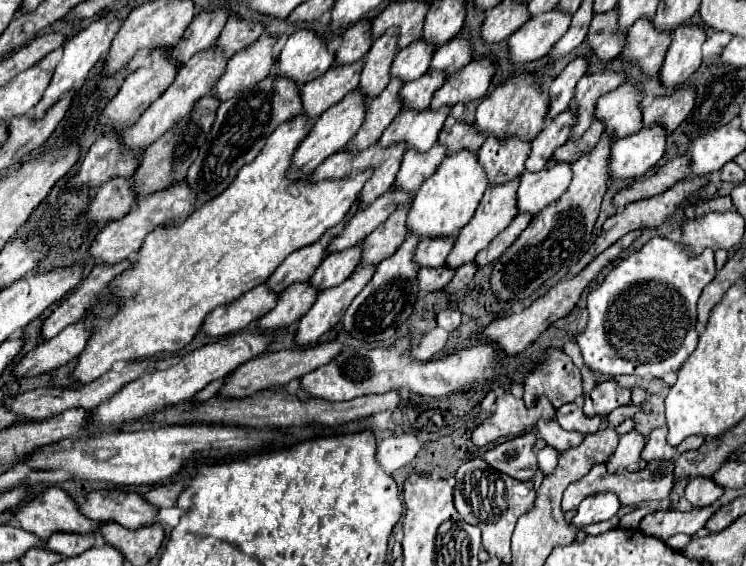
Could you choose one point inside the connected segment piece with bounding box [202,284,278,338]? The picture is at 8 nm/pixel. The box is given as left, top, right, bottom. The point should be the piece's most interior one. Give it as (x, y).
(236, 316)

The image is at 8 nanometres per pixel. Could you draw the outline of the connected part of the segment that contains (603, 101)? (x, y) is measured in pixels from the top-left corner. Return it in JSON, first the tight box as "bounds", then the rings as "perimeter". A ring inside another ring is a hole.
{"bounds":[596,82,642,138],"perimeter":[[[630,82],[604,94],[598,100],[596,118],[604,120],[606,130],[612,130],[616,138],[624,138],[642,128],[642,92]]]}

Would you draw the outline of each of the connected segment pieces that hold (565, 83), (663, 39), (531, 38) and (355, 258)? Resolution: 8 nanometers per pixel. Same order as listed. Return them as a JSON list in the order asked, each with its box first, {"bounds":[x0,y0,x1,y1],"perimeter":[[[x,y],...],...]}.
[{"bounds":[548,56,588,120],"perimeter":[[[578,56],[574,58],[560,76],[554,78],[554,82],[550,84],[550,110],[548,110],[548,120],[554,118],[558,112],[564,112],[564,108],[568,108],[572,96],[574,96],[574,88],[576,82],[586,74],[588,70],[588,58],[586,56]]]},{"bounds":[622,20,670,76],"perimeter":[[[636,20],[628,30],[628,42],[622,54],[634,60],[648,76],[654,76],[662,68],[670,40],[670,32],[656,32],[652,20]]]},{"bounds":[508,8,572,64],"perimeter":[[[554,8],[540,16],[530,18],[508,38],[508,52],[514,62],[528,64],[550,52],[550,48],[564,36],[572,14]]]},{"bounds":[310,244,362,290],"perimeter":[[[360,244],[346,248],[344,252],[328,254],[324,264],[310,278],[310,284],[318,290],[326,290],[326,288],[342,284],[356,270],[356,266],[360,264],[360,258],[362,258],[362,246]]]}]

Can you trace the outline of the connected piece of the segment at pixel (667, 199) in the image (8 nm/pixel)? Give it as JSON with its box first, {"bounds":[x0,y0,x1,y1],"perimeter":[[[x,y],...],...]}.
{"bounds":[594,176,706,252],"perimeter":[[[694,176],[690,182],[678,182],[676,186],[672,186],[670,190],[666,190],[664,194],[658,194],[658,196],[654,196],[654,198],[628,204],[624,210],[620,210],[618,214],[614,214],[612,218],[608,218],[608,220],[604,222],[604,228],[602,228],[600,236],[596,238],[596,242],[594,242],[596,252],[604,252],[610,244],[614,244],[618,238],[622,238],[624,234],[628,234],[628,232],[632,232],[632,230],[638,230],[638,228],[642,228],[642,226],[648,226],[648,228],[660,226],[670,214],[674,214],[674,208],[678,208],[680,204],[688,202],[690,196],[694,196],[694,192],[698,192],[698,188],[704,186],[704,182],[706,182],[706,180]]]}

